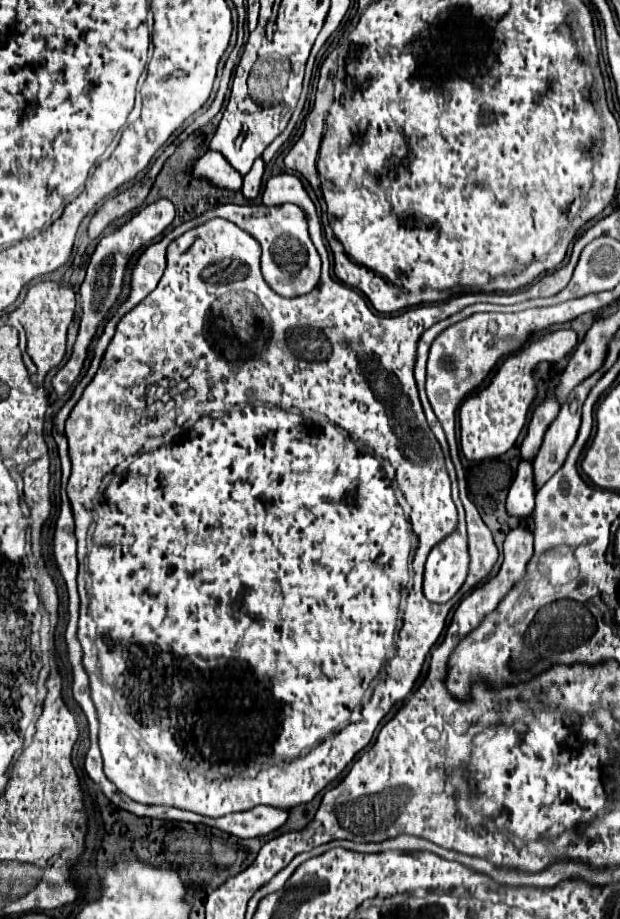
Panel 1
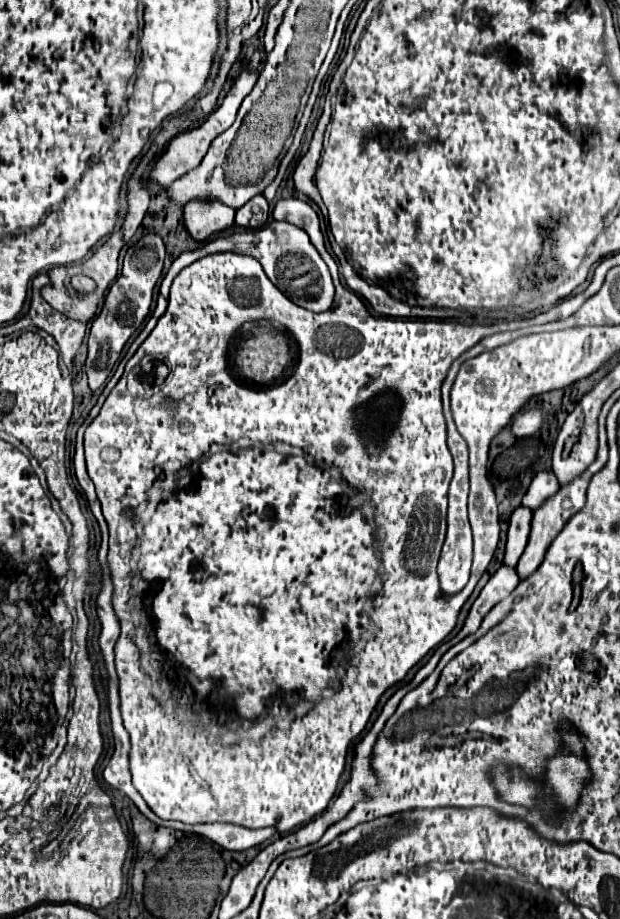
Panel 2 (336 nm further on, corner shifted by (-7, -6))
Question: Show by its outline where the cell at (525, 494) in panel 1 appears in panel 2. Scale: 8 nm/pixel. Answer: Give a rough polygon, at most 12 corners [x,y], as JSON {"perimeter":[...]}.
{"perimeter":[[532,512],[510,516],[504,564],[516,566],[530,534]]}

